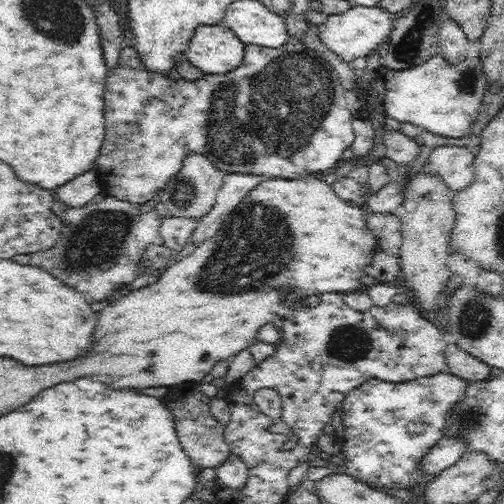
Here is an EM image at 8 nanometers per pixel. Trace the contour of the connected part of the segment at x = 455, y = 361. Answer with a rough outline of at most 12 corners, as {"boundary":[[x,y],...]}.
{"boundary":[[447,344],[448,372],[468,382],[488,378],[489,364]]}

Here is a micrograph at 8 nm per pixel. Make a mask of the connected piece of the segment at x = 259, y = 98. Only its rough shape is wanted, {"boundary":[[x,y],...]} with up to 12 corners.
{"boundary":[[289,40],[196,80],[124,47],[102,189],[145,204],[203,154],[321,176],[354,140],[344,87]]}

